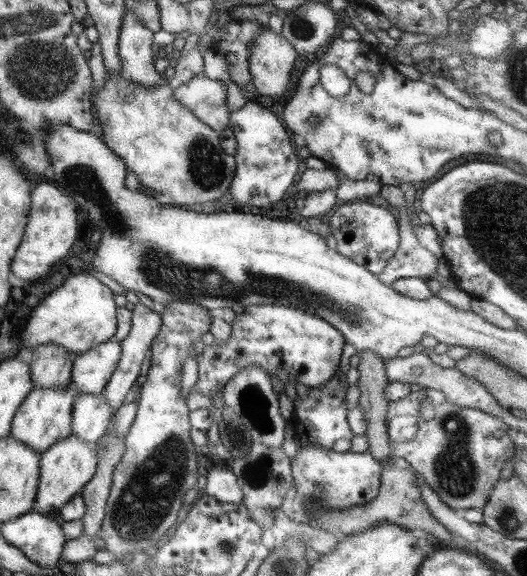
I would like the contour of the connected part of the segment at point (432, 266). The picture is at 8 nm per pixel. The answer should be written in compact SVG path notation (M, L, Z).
M397 208L395 210L399 229L398 248L376 278L390 287L392 282L399 278L416 277L427 280L435 277L434 272L436 272L438 259L419 245L406 209Z

